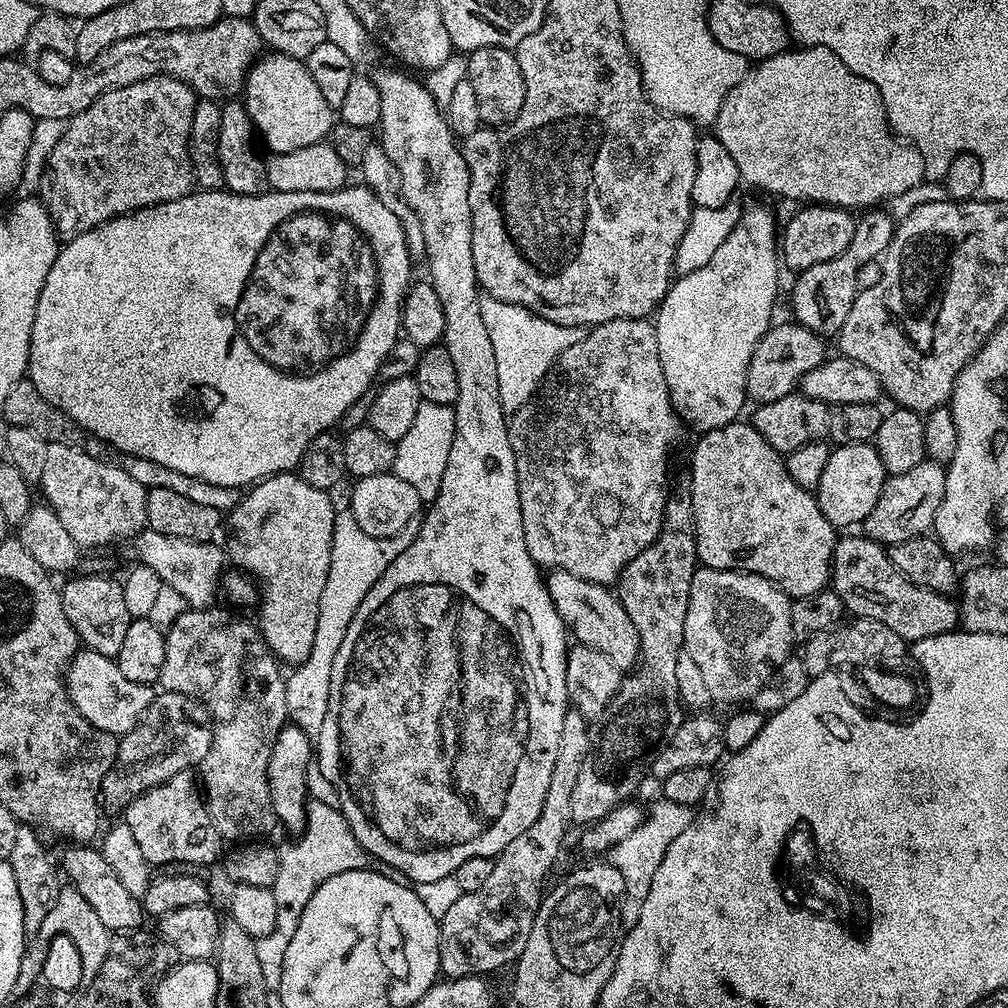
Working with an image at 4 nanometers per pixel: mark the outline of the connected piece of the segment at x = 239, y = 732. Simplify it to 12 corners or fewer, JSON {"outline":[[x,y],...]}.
{"outline":[[186,610],[158,684],[212,718],[198,765],[221,841],[278,828],[267,785],[290,720],[255,623]]}

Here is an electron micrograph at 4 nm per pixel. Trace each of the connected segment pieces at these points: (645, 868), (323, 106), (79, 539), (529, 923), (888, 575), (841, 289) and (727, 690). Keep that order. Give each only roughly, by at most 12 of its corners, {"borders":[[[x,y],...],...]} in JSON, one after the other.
{"borders":[[[657,798],[634,834],[610,850],[624,879],[620,919],[638,922],[640,903],[670,842],[694,812]],[[281,52],[252,65],[242,93],[267,151],[302,150],[334,110],[307,63]],[[74,444],[48,445],[38,488],[84,550],[131,541],[146,489]],[[562,718],[534,826],[439,917],[440,971],[484,976],[522,954],[572,824],[592,745]],[[841,535],[830,588],[906,642],[957,631],[945,593],[907,580],[885,545]],[[865,211],[838,258],[792,284],[795,323],[840,333],[861,283],[897,221]],[[697,567],[684,651],[743,705],[792,655],[792,600]]]}

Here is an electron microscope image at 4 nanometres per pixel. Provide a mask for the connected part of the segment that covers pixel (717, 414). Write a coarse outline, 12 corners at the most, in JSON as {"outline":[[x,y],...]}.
{"outline":[[745,207],[654,323],[672,407],[703,434],[746,405],[773,327],[778,224]]}

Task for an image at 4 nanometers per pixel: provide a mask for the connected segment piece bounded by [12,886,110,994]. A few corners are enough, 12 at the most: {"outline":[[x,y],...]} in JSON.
{"outline":[[61,887],[24,953],[13,994],[32,980],[48,938],[78,944],[78,962],[99,970],[110,929],[76,888]]}

